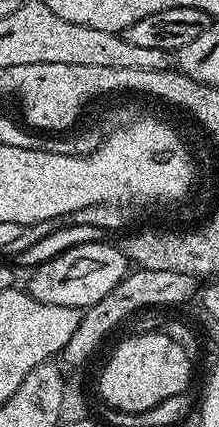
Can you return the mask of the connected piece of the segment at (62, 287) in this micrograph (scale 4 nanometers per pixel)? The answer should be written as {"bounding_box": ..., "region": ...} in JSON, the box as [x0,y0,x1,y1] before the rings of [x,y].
{"bounding_box":[25,241,129,309],"region":[[[111,241],[77,245],[75,248],[66,249],[52,260],[45,261],[30,272],[31,280],[25,284],[26,290],[37,301],[45,301],[45,305],[69,305],[86,309],[97,305],[101,297],[105,297],[129,273],[129,260],[118,246]]]}

